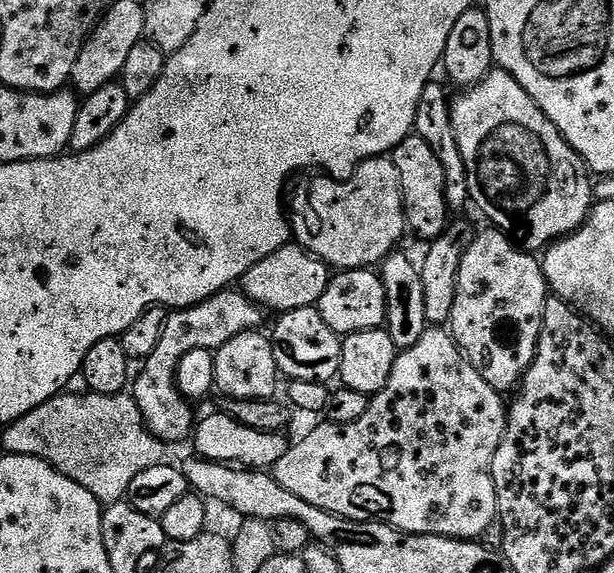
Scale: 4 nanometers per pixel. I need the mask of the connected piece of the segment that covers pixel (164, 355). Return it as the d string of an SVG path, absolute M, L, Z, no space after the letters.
M229 287L216 293L189 309L178 309L168 314L168 322L164 324L162 339L158 339L158 347L149 357L144 358L140 374L135 374L130 385L130 395L142 413L144 426L158 438L159 441L184 441L193 436L194 416L193 407L187 397L180 393L176 385L176 368L179 361L187 352L195 348L215 350L225 341L234 339L240 333L256 331L261 328L260 316L262 310L259 305L247 297L242 291Z

